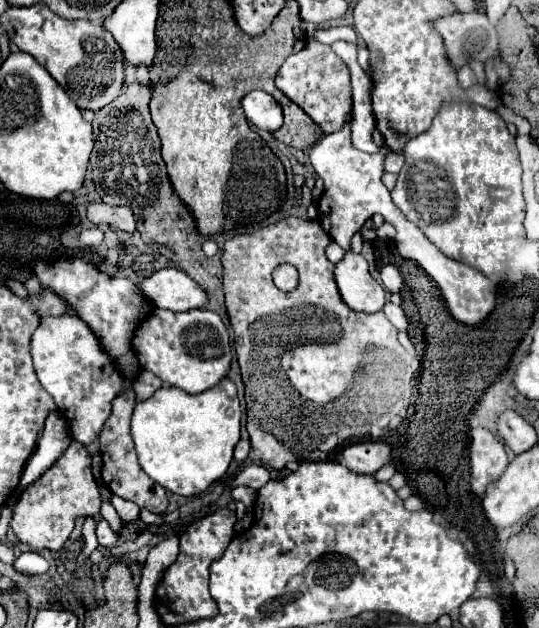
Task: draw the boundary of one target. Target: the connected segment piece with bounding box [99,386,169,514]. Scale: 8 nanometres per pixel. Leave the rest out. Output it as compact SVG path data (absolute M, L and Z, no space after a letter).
M125 388L113 402L113 410L111 416L107 418L101 434L99 434L99 442L101 442L101 456L103 456L103 482L105 486L115 494L121 496L123 500L131 500L135 502L139 508L147 508L153 514L161 514L167 510L167 490L163 490L163 486L159 486L155 480L151 480L143 468L139 466L137 460L137 452L135 452L135 444L131 438L131 416L133 416L133 408L137 404L135 392L133 388Z

